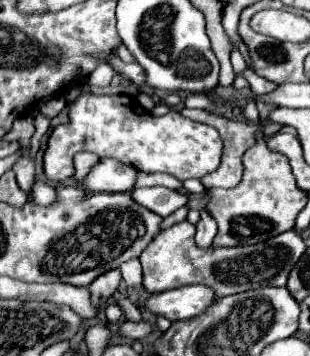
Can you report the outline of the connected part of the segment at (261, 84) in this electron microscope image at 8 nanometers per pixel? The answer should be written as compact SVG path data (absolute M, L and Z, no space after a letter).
M246 69L246 71L243 71L240 75L246 78L252 92L256 95L270 93L277 87L276 84L256 75L256 73L250 69Z

